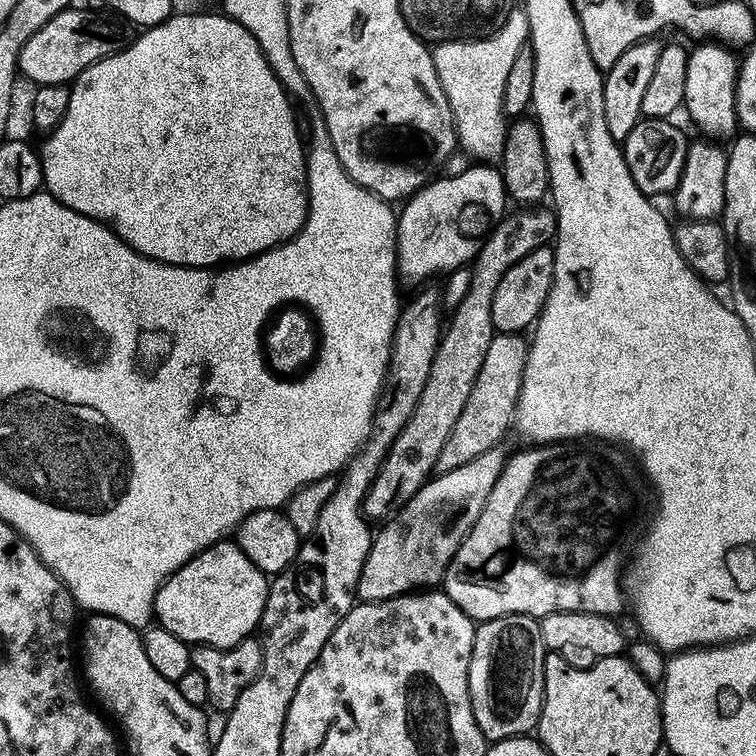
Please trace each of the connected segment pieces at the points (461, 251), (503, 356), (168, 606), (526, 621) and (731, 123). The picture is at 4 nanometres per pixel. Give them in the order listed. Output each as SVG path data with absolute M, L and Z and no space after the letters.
M492 166L472 167L476 168L456 172L453 176L441 175L439 178L433 178L414 195L403 201L404 209L401 212L399 209L396 221L396 270L403 283L405 280L408 284L420 286L431 281L428 280L431 276L443 277L455 271L456 268L471 265L481 248L482 241L493 227L504 219L506 215L504 202L507 203L508 197L501 173Z
M496 332L481 369L474 378L473 389L466 399L466 406L455 422L442 452L437 458L435 471L443 474L455 472L466 462L476 460L478 454L486 454L501 443L500 439L513 427L516 403L520 397L520 387L524 381L524 371L528 361L529 341L514 332Z
M234 542L212 544L161 586L154 616L159 627L178 634L190 646L209 644L215 648L233 648L259 629L269 583L266 573L258 570Z
M515 612L483 621L477 627L470 654L468 689L474 722L482 730L485 741L527 736L539 725L544 705L545 655L537 617Z
M700 42L688 52L685 72L683 111L701 128L712 142L728 142L737 135L736 74L738 56L731 47L720 42Z

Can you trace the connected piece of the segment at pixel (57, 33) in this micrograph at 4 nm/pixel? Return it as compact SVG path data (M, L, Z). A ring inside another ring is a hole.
M69 6L59 12L38 34L34 34L20 48L18 61L19 75L33 80L33 85L68 84L75 81L80 72L89 68L94 62L104 56L110 56L117 51L116 32L108 24L79 12L75 6Z

